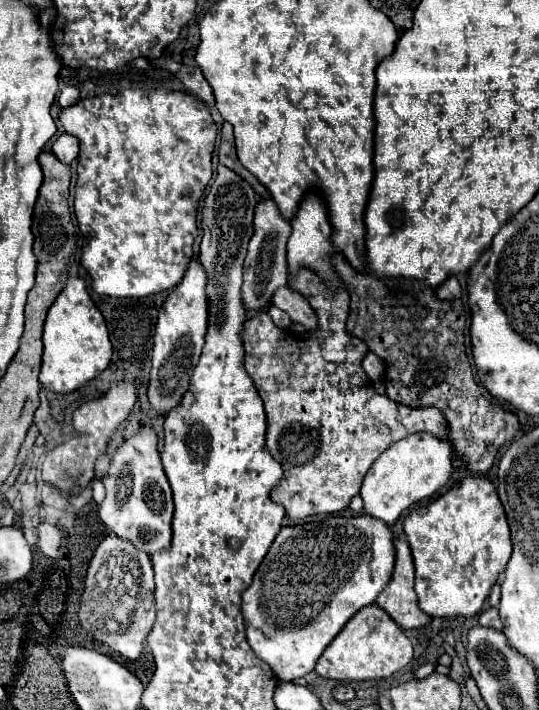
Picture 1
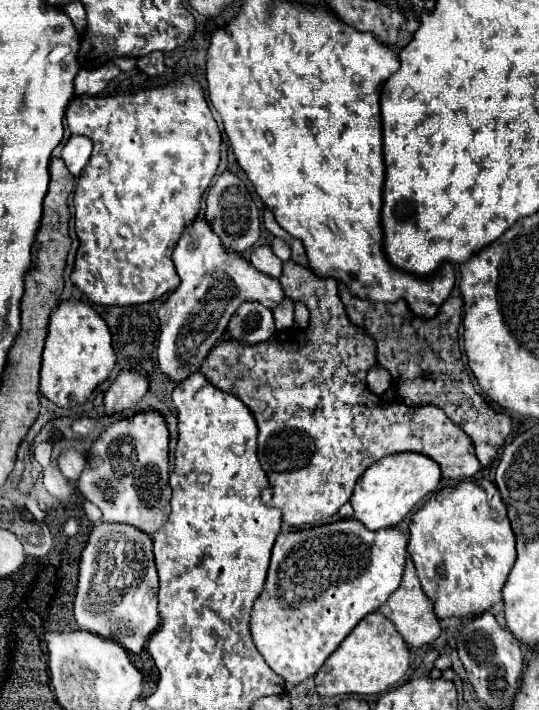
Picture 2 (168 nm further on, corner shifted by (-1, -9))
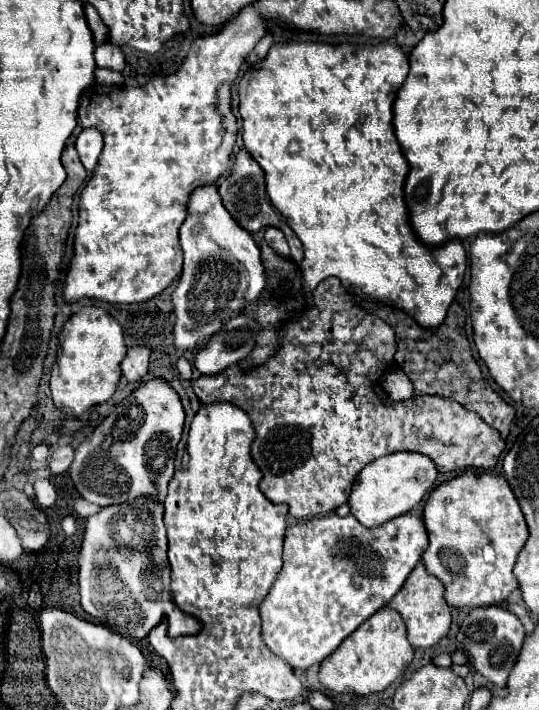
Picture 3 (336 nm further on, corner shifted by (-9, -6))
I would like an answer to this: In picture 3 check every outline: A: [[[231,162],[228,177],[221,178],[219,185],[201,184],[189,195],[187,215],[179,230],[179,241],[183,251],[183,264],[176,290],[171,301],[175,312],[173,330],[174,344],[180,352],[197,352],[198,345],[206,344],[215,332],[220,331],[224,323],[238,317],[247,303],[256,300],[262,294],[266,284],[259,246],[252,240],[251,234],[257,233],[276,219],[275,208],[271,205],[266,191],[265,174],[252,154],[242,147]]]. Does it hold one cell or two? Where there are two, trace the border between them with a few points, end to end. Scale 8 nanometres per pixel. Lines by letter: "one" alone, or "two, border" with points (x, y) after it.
A: two, border (219, 185), (217, 189), (223, 206), (242, 227), (251, 233)

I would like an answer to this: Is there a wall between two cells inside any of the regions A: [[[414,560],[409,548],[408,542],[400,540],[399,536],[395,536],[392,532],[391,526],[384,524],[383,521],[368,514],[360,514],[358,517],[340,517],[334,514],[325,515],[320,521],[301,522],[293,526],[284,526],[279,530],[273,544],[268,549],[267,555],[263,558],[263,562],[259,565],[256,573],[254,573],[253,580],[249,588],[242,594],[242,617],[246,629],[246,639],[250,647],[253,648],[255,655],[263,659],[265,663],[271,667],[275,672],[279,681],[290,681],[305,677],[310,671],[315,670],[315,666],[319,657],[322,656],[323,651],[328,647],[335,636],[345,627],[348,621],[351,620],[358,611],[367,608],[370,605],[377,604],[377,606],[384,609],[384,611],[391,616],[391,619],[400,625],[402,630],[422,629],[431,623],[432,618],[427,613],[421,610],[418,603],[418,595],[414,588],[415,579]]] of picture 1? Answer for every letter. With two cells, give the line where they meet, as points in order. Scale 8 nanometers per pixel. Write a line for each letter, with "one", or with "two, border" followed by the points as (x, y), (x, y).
A: two, border (395, 536), (393, 538), (395, 550), (394, 567), (388, 583), (376, 597), (376, 603)

